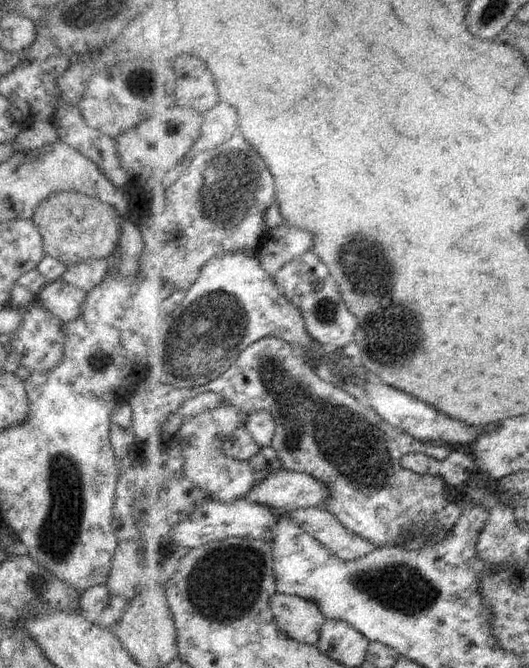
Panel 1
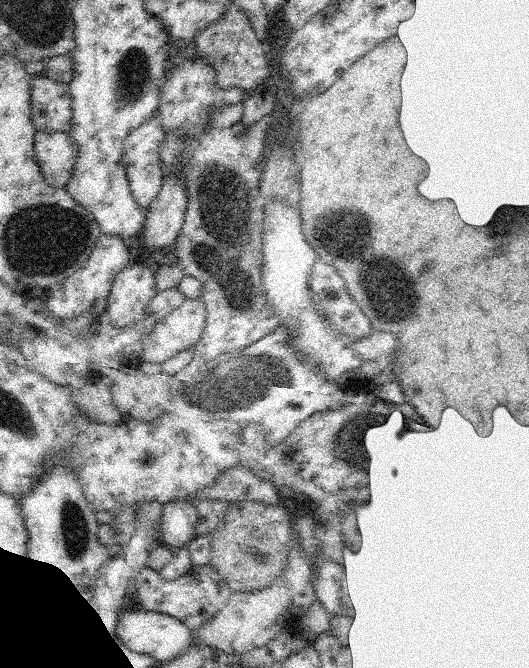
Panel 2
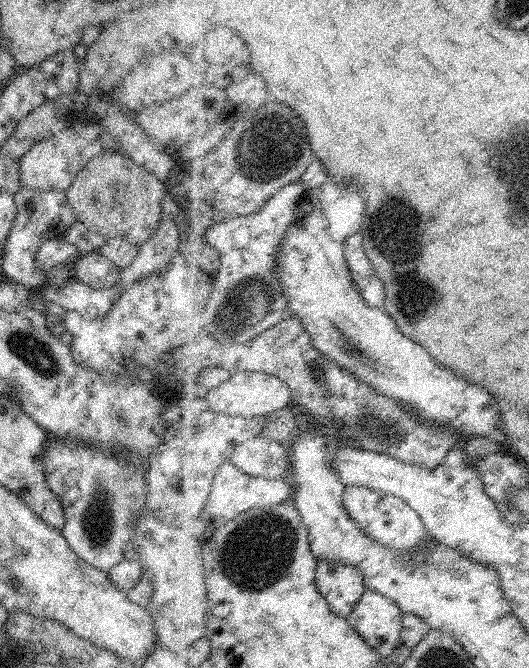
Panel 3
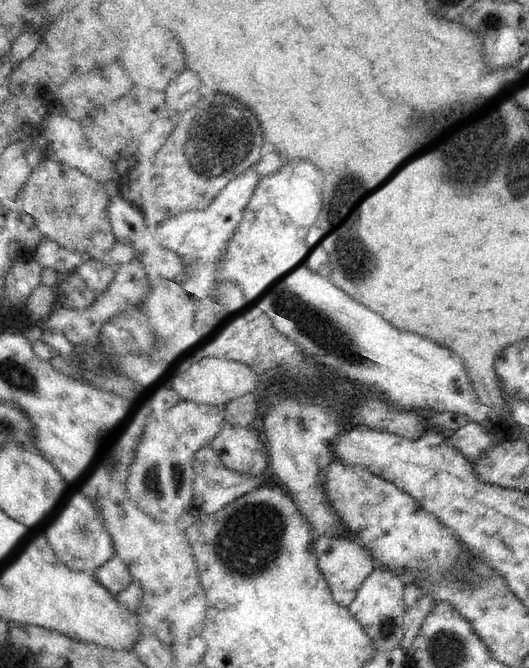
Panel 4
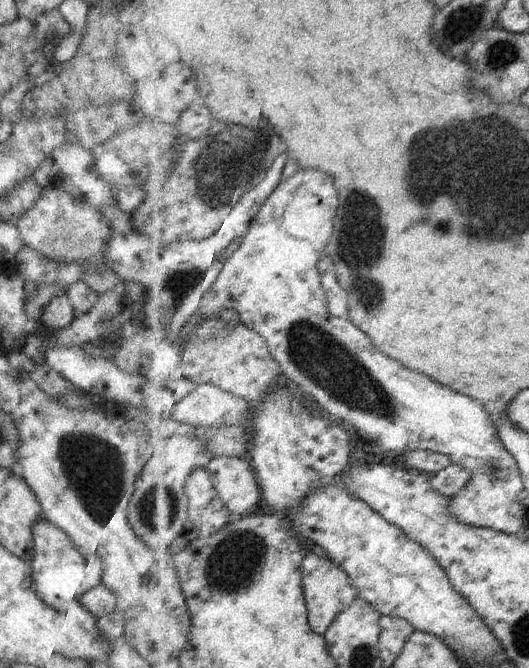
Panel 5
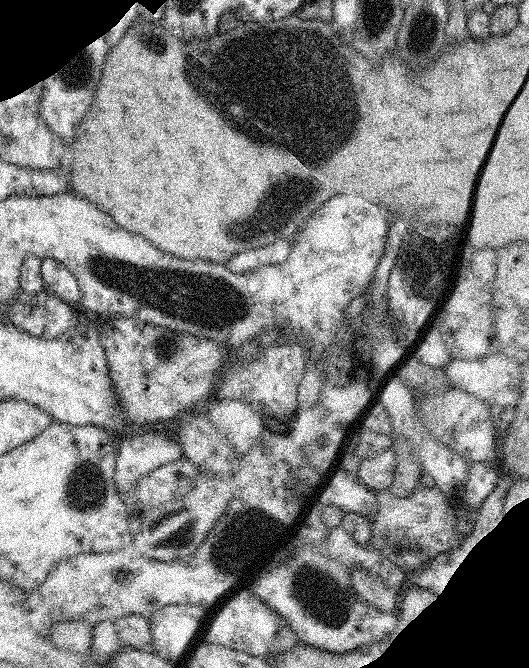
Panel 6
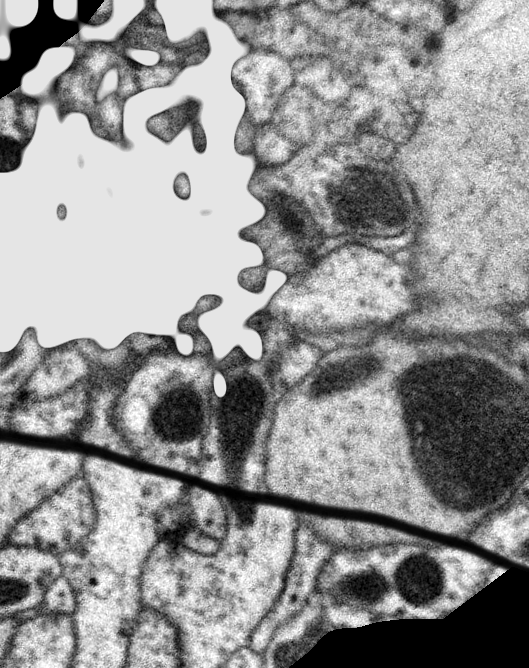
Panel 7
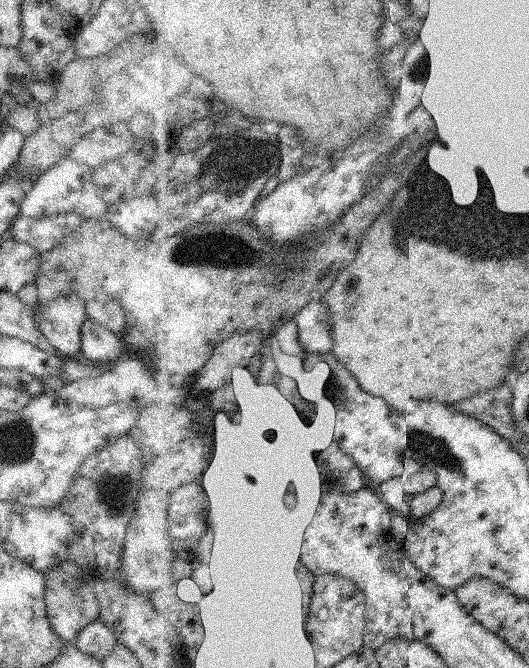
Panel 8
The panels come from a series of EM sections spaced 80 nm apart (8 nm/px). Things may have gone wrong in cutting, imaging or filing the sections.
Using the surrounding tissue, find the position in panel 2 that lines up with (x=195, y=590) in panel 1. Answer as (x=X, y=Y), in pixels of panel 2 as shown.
(x=22, y=261)

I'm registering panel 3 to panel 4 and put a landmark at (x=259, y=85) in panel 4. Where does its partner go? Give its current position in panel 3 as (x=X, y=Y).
(x=314, y=89)

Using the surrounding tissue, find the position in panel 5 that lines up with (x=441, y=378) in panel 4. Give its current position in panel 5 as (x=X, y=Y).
(x=454, y=425)

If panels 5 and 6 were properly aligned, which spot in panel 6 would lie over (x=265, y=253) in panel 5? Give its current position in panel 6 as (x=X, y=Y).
(x=325, y=292)

